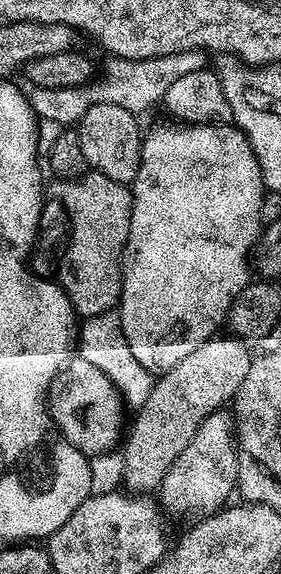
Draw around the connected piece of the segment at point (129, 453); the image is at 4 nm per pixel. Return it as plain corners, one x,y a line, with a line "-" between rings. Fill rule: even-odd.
214,336
206,340
206,344
198,344
190,356
159,375
154,388
150,388
146,404
135,411
136,419
133,422
131,419
122,446
123,485
129,491
159,491
166,472
170,472
170,464
174,464
186,444
194,440
194,432
202,428
202,420
215,410
225,409
235,399
238,388
242,388
242,380
246,380
246,372
250,372
253,351
248,351
249,343
245,339
220,337

